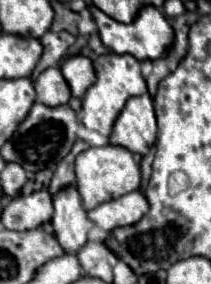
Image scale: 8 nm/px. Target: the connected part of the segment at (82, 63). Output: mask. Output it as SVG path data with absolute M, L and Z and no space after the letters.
M70 56L62 64L62 74L70 86L72 96L82 98L86 90L96 82L96 74L92 72L92 60L86 56Z

